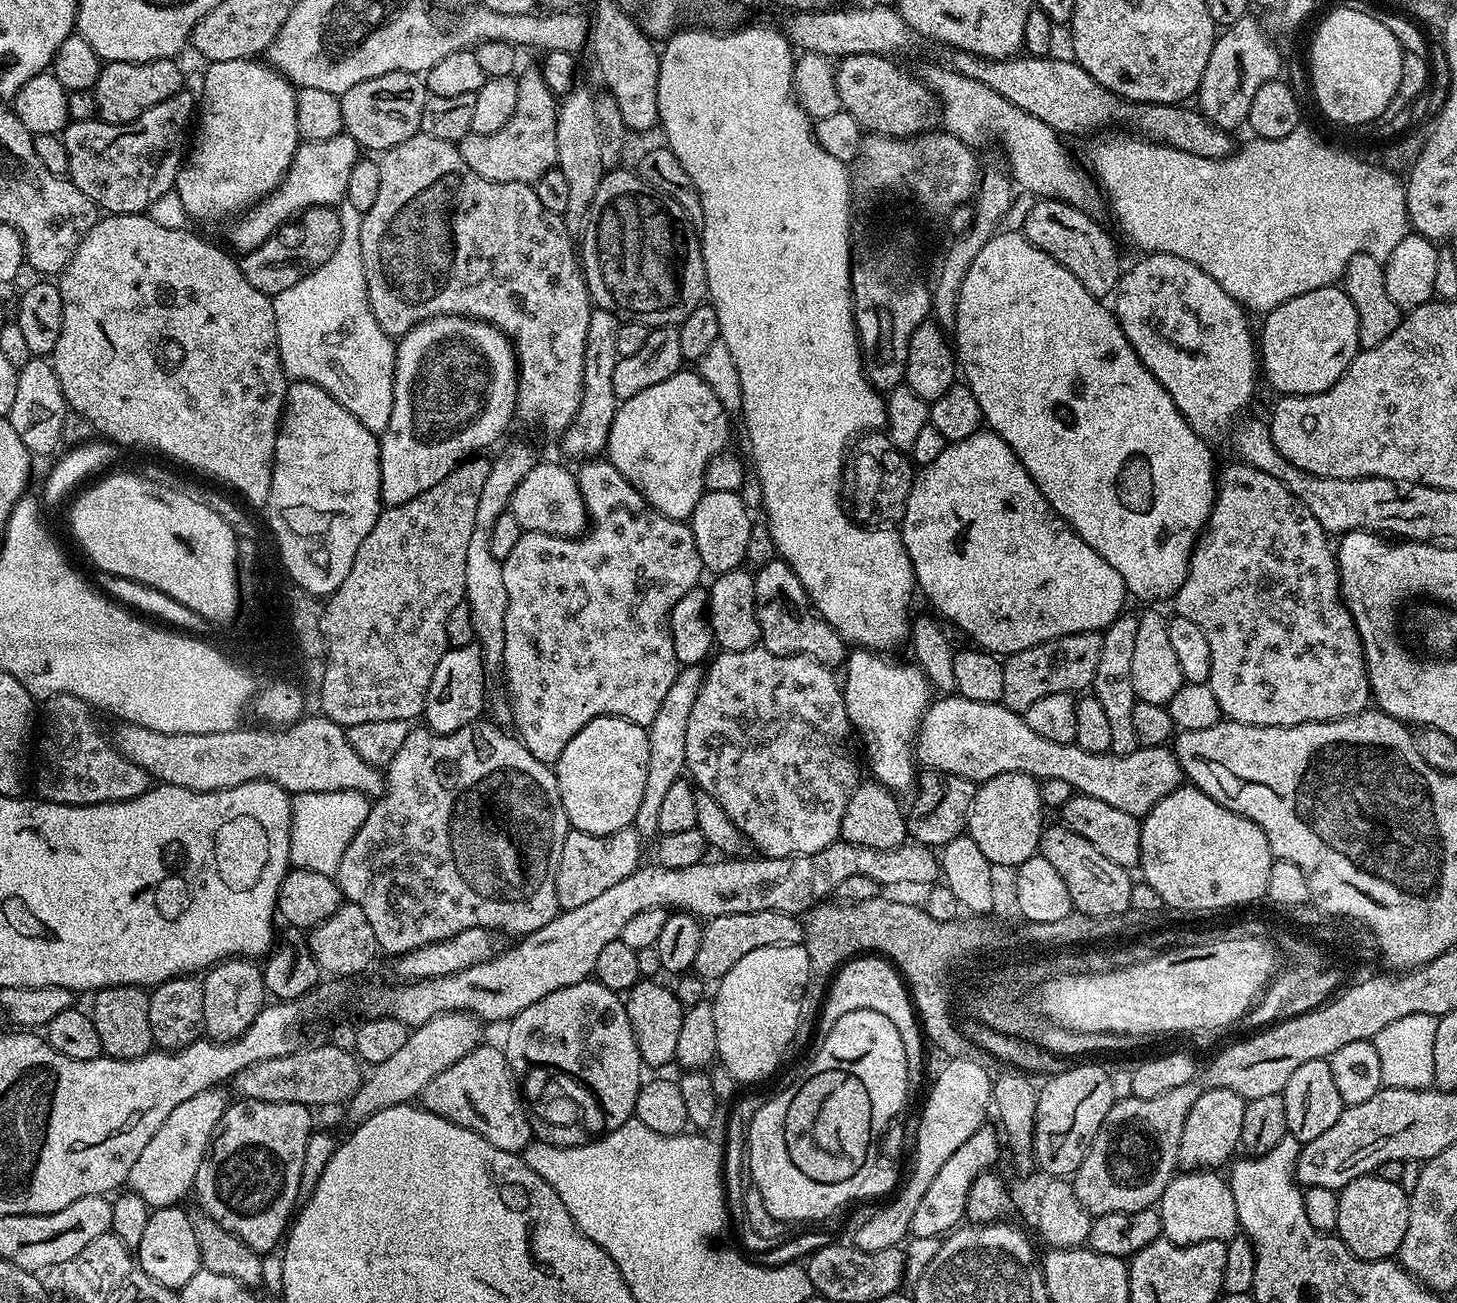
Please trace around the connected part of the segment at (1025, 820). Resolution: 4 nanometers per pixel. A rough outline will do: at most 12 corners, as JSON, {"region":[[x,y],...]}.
{"region":[[1035,776],[977,787],[966,832],[997,869],[1037,855],[1046,809]]}

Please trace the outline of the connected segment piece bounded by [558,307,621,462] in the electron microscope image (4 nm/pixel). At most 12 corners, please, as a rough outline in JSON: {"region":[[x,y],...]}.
{"region":[[593,309],[584,388],[558,443],[576,462],[607,449],[618,401],[615,335],[621,321]]}

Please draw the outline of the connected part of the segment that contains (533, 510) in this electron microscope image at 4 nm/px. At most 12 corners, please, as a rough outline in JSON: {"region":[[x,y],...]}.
{"region":[[538,462],[510,510],[526,532],[573,537],[590,524],[576,472]]}

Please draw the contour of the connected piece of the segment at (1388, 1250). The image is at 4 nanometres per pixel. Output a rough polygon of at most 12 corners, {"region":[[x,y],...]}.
{"region":[[1375,1174],[1338,1192],[1335,1235],[1363,1260],[1406,1238],[1402,1185]]}

